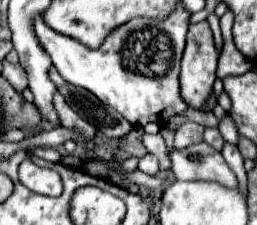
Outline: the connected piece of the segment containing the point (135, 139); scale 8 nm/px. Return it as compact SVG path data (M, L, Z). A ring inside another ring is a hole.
M134 127L124 138L121 140L120 149L126 151L131 156L143 157L147 154L145 147L142 144L142 127Z

